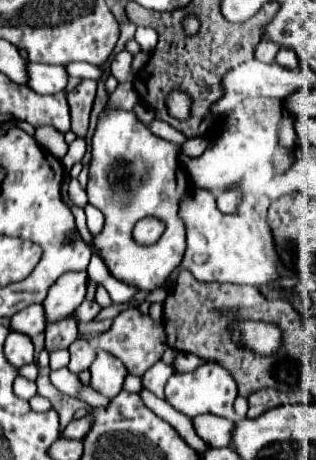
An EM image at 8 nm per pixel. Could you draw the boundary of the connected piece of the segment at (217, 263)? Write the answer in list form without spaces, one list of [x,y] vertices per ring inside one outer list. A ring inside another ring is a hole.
[[[195,189],[195,193],[185,195],[181,199],[179,217],[185,223],[187,231],[187,249],[185,257],[177,269],[169,275],[161,286],[168,288],[173,285],[179,271],[187,269],[193,273],[197,281],[219,281],[219,283],[239,283],[239,285],[253,285],[259,291],[267,291],[267,283],[277,279],[275,265],[267,259],[263,241],[257,231],[251,229],[249,223],[239,221],[235,215],[221,213],[217,209],[217,201],[207,189]]]

